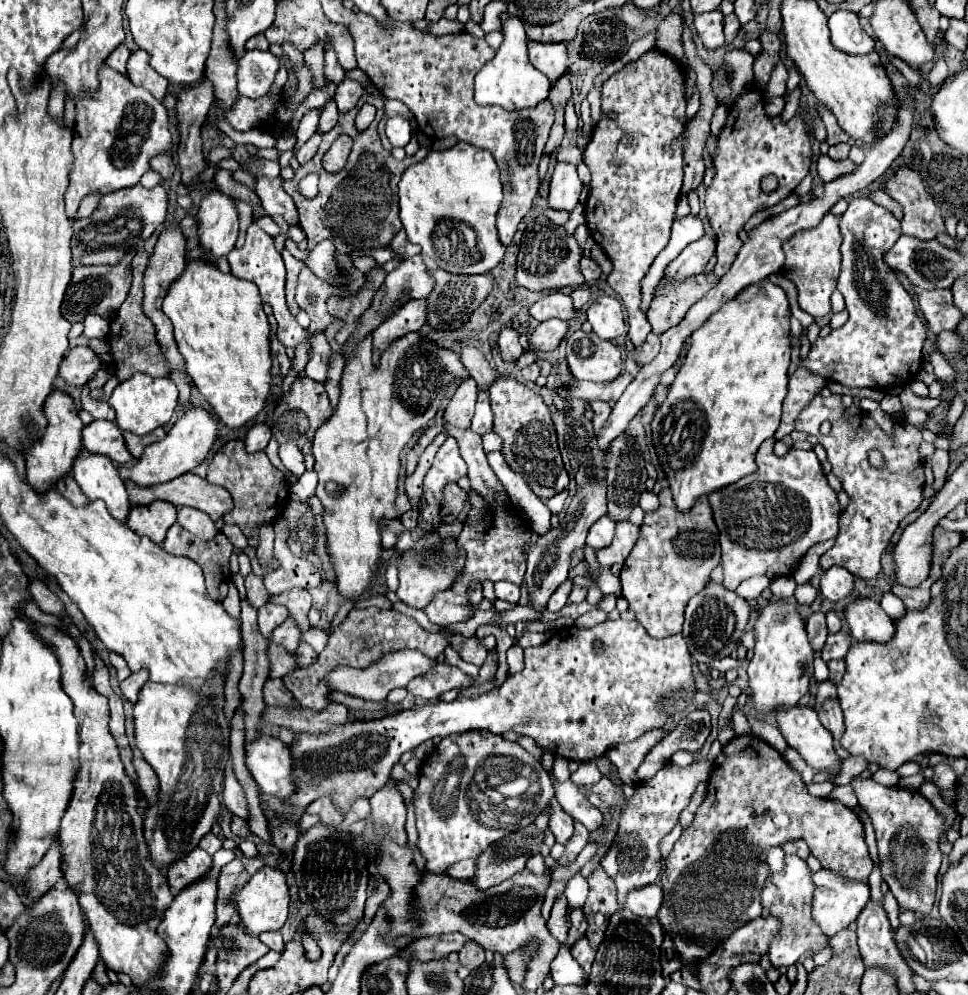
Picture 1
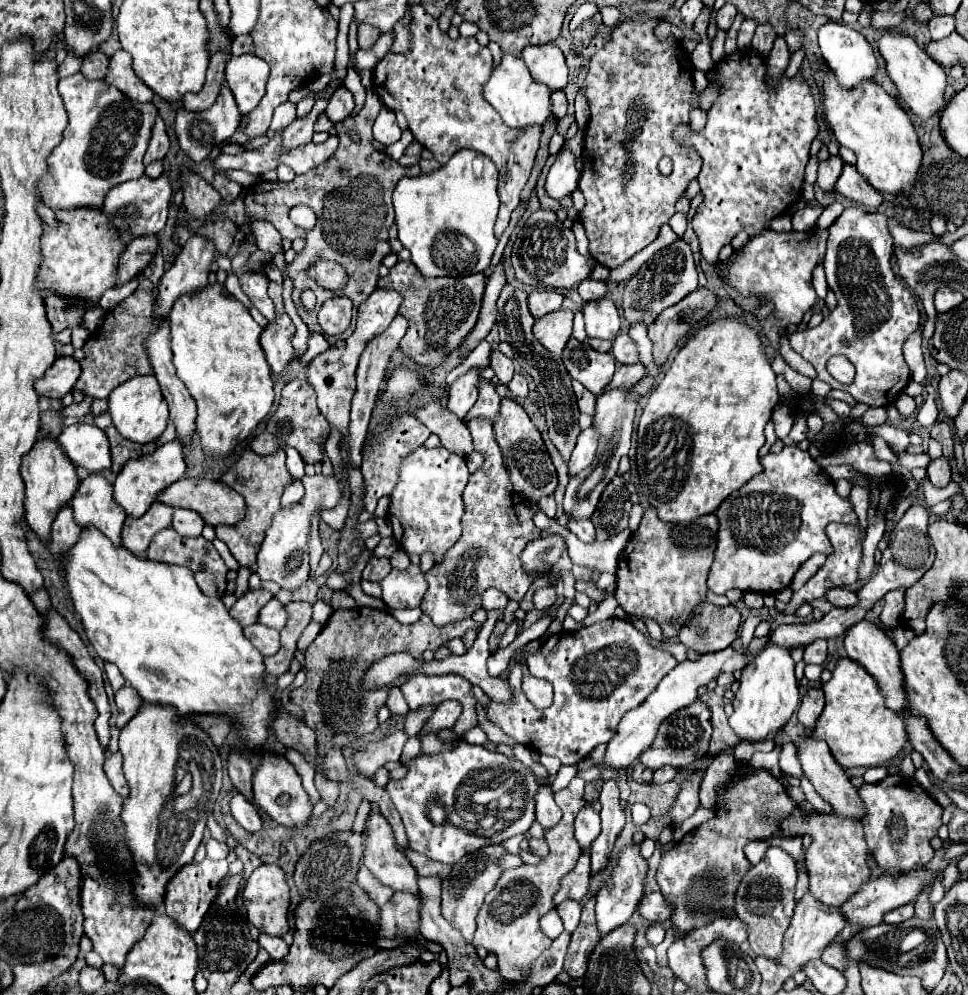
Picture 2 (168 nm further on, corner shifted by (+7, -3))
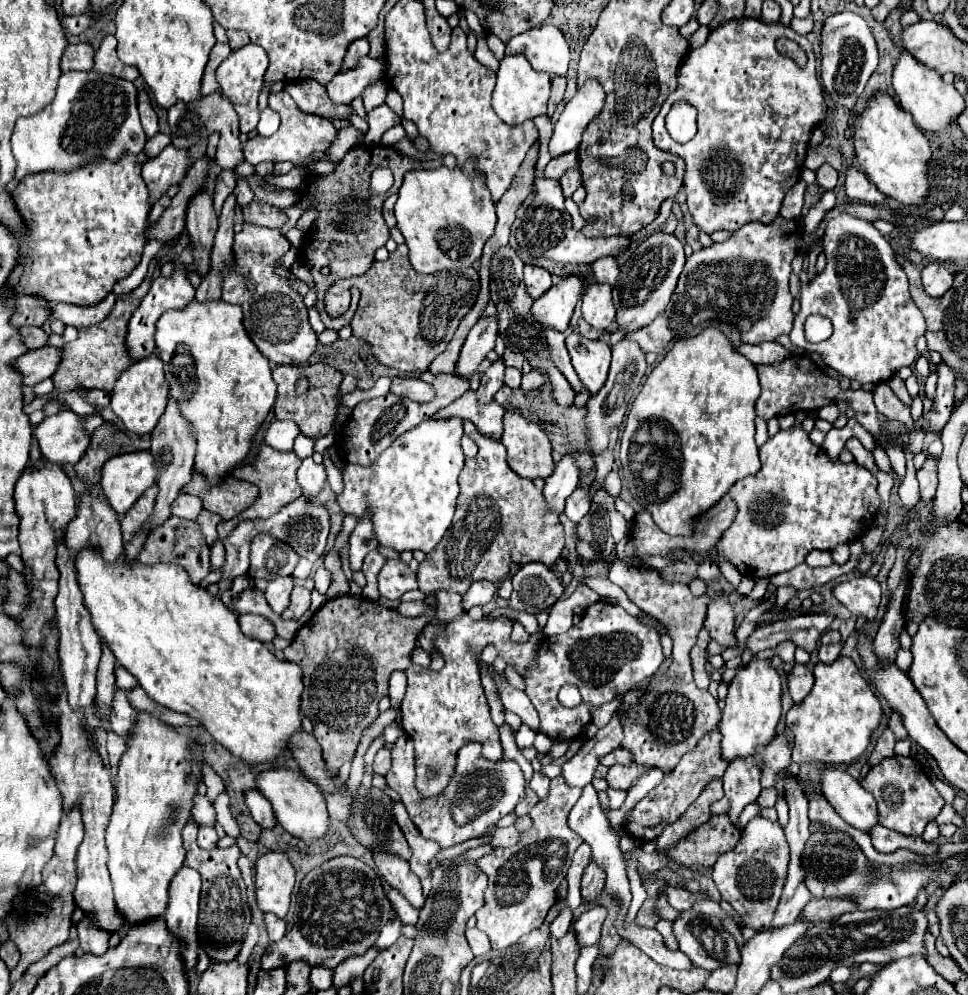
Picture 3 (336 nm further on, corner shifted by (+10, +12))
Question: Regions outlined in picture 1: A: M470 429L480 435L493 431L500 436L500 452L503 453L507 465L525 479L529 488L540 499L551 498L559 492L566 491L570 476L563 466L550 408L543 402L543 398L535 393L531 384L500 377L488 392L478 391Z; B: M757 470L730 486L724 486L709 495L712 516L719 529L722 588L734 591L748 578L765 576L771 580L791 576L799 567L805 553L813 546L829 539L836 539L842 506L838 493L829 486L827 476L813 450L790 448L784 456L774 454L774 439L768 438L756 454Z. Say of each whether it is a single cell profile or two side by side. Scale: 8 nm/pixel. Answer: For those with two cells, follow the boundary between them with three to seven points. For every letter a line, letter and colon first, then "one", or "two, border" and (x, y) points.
A: two, border (488, 392), (488, 400), (493, 417), (492, 430)
B: one

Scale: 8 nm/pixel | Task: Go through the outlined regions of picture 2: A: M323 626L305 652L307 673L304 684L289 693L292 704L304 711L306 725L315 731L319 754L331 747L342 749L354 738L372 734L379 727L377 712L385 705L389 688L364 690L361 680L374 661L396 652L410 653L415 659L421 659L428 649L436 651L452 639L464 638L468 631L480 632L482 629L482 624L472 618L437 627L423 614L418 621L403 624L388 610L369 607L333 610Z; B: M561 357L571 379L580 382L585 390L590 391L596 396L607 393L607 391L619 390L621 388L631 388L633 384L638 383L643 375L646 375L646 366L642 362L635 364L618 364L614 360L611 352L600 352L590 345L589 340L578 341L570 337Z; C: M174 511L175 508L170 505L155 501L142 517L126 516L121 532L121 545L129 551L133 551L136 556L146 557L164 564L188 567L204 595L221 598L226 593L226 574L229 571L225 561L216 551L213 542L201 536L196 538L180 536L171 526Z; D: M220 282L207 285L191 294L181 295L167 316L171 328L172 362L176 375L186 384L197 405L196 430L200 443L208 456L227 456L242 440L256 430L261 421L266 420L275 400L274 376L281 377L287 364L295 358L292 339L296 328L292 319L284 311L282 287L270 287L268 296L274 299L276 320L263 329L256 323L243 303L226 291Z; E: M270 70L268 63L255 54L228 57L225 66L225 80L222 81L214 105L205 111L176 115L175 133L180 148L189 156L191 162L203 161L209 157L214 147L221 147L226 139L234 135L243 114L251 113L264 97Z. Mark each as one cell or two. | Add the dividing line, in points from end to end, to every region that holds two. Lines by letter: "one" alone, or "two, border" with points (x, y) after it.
A: one
B: two, border (618, 364), (614, 368), (611, 381), (601, 391), (602, 393)
C: two, border (170, 526), (160, 530), (151, 539), (144, 552), (145, 556)
D: two, border (263, 329), (259, 335), (259, 342), (267, 365), (274, 375)
E: two, border (226, 80), (233, 94), (237, 109), (242, 114)

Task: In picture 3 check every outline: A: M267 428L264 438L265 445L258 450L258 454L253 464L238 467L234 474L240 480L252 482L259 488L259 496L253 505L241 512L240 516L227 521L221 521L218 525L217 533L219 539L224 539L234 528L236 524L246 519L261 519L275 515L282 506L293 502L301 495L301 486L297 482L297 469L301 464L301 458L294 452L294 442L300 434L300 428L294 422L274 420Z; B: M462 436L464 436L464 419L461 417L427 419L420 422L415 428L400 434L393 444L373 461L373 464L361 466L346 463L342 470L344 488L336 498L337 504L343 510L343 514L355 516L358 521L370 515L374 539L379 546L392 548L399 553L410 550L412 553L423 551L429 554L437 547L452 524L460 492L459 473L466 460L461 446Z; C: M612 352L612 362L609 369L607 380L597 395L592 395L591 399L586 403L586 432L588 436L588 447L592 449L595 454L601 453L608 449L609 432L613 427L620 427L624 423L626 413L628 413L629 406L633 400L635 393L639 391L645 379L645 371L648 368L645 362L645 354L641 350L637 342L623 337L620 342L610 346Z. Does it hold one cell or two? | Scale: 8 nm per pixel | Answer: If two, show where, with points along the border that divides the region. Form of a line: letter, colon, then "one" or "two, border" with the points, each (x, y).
A: two, border (265, 444), (278, 451), (293, 451)
B: one
C: one

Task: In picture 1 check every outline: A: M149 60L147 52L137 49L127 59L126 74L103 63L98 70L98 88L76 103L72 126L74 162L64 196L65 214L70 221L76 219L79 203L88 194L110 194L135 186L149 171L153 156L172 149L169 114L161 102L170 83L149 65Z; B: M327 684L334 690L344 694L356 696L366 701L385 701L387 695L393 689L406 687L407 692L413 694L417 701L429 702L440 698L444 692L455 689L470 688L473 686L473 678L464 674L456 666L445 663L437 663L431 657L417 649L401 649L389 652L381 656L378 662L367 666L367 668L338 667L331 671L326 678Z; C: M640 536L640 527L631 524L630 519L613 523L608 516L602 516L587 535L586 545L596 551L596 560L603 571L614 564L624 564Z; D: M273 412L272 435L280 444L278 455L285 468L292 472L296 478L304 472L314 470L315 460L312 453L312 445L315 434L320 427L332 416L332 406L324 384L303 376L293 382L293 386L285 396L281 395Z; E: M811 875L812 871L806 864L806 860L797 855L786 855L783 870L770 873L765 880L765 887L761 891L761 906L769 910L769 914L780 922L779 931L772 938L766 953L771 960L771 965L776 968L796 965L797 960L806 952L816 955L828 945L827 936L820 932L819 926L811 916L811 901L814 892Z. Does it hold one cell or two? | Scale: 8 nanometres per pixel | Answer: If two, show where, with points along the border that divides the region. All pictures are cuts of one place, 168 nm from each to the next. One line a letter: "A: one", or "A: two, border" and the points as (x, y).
A: two, border (125, 75), (135, 85), (147, 89), (160, 101)
B: two, border (436, 662), (428, 672), (416, 675), (406, 687)
C: two, border (616, 523), (611, 542), (596, 551)
D: two, border (280, 444), (283, 442), (292, 443), (302, 454), (306, 469)
E: one

